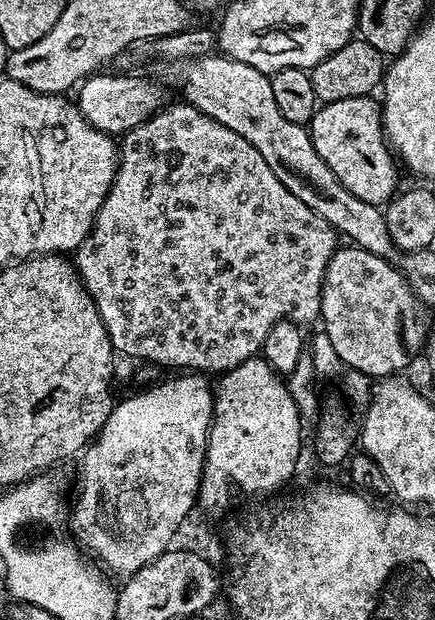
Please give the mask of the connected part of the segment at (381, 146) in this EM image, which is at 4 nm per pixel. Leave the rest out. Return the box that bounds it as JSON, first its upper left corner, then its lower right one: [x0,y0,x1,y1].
[308,96,400,207]

